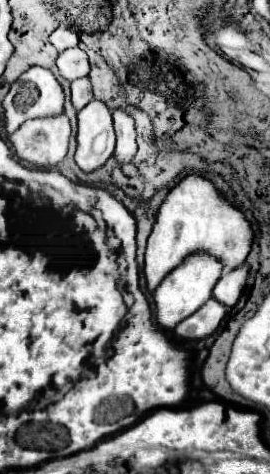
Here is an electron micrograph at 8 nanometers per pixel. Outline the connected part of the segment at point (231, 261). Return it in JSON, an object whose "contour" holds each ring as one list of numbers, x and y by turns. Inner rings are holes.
{"contour":[[187,176,167,194,159,208,153,232,147,240,143,268,147,290,155,292,163,278,193,254,215,256,223,264,223,270,229,272,245,262,251,250,251,240,253,232,249,222,239,210,235,210,225,198,219,196,215,184,201,176]]}

